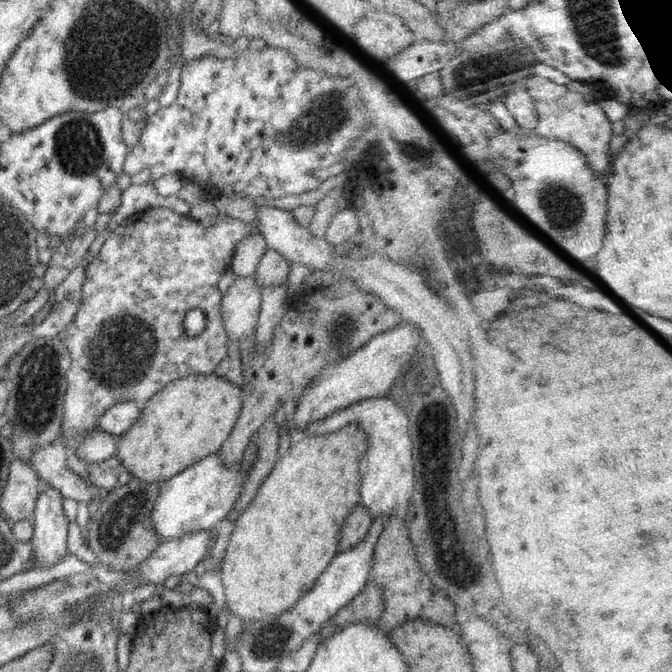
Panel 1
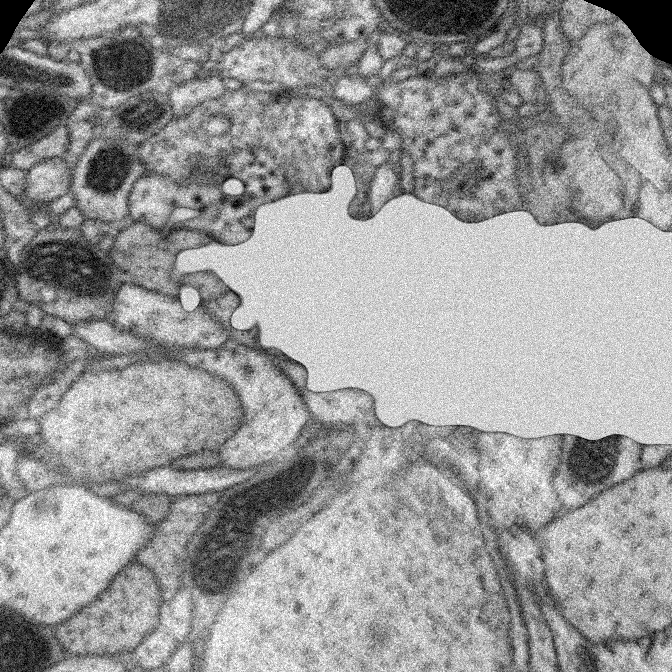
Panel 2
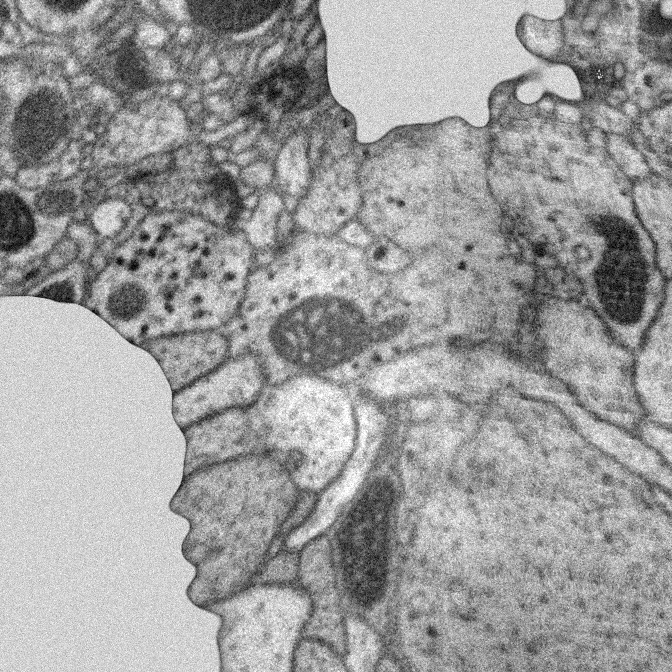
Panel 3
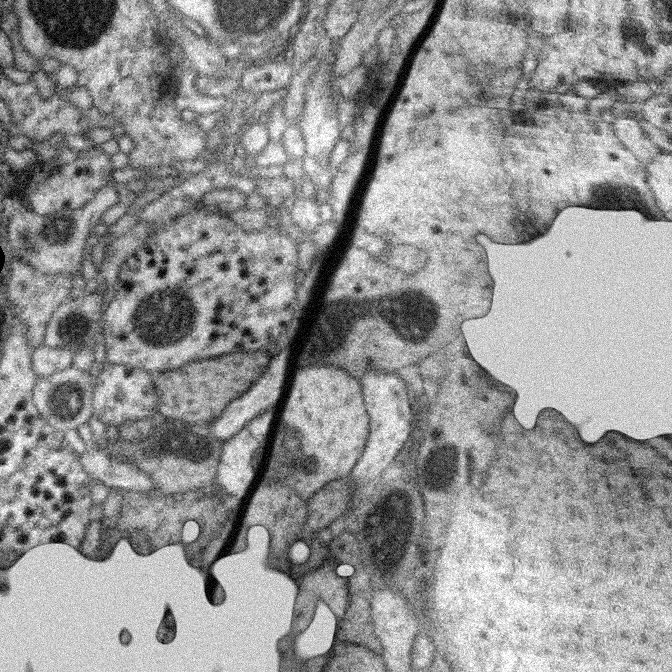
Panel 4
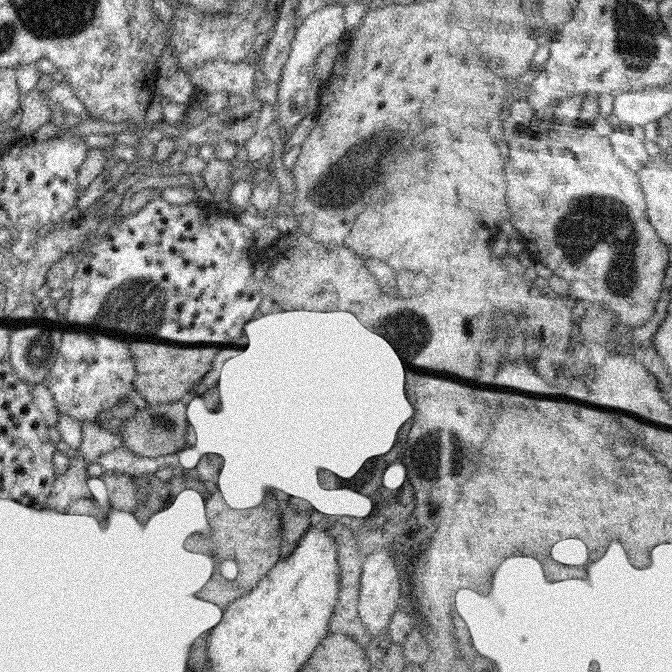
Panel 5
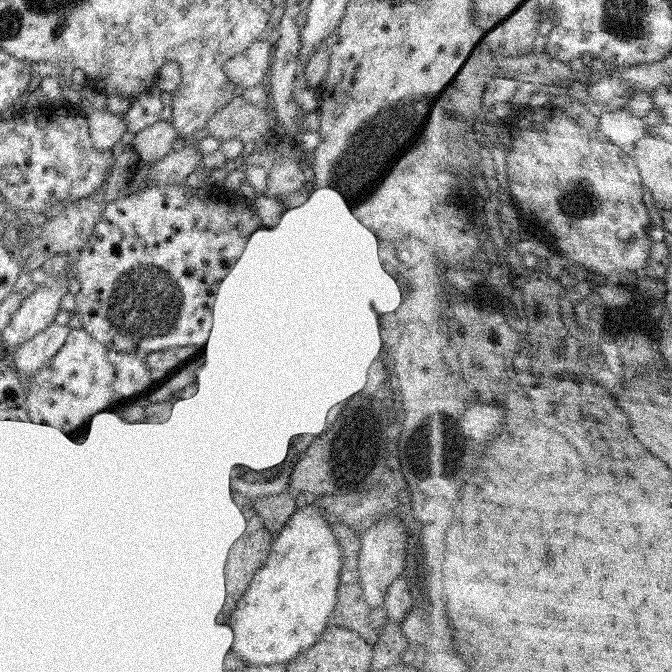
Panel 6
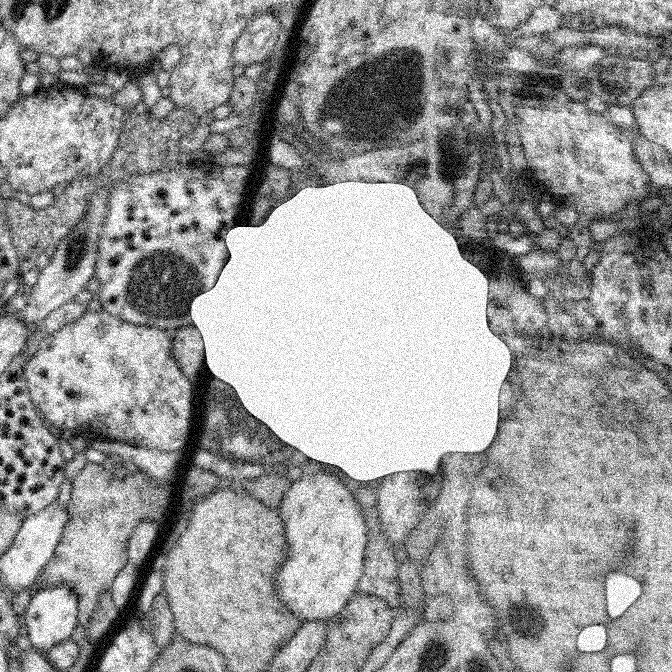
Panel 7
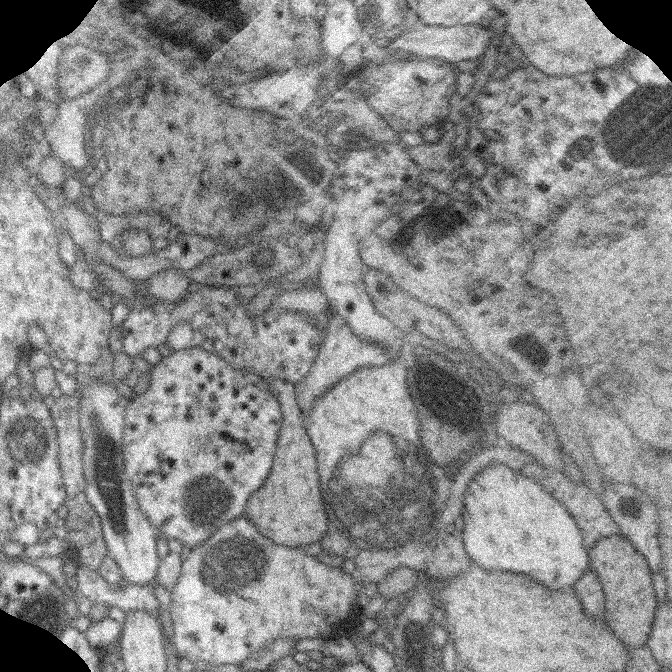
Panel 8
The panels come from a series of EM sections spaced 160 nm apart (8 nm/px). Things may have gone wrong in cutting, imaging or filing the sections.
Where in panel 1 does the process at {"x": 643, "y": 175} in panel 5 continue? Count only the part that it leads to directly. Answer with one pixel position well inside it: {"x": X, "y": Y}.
{"x": 572, "y": 117}

